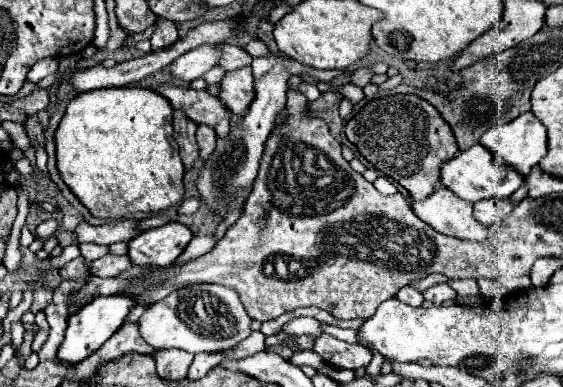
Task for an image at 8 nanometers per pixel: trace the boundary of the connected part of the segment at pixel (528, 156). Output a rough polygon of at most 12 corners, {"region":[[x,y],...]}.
{"region":[[528,111],[480,145],[522,177],[546,155],[546,127]]}

